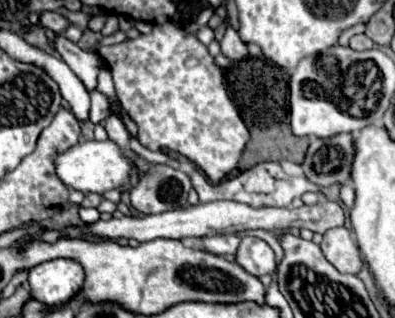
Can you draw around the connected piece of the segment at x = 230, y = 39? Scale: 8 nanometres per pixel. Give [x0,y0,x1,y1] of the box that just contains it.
[221,17,249,61]

